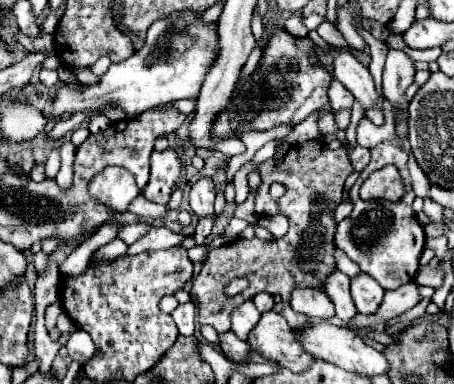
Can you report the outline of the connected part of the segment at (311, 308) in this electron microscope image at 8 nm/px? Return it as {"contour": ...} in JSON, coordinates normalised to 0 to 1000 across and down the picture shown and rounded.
{"contour":[[[650,753],[641,773],[641,799],[654,815],[667,815],[694,836],[720,836],[738,820],[729,779],[703,753]]]}

